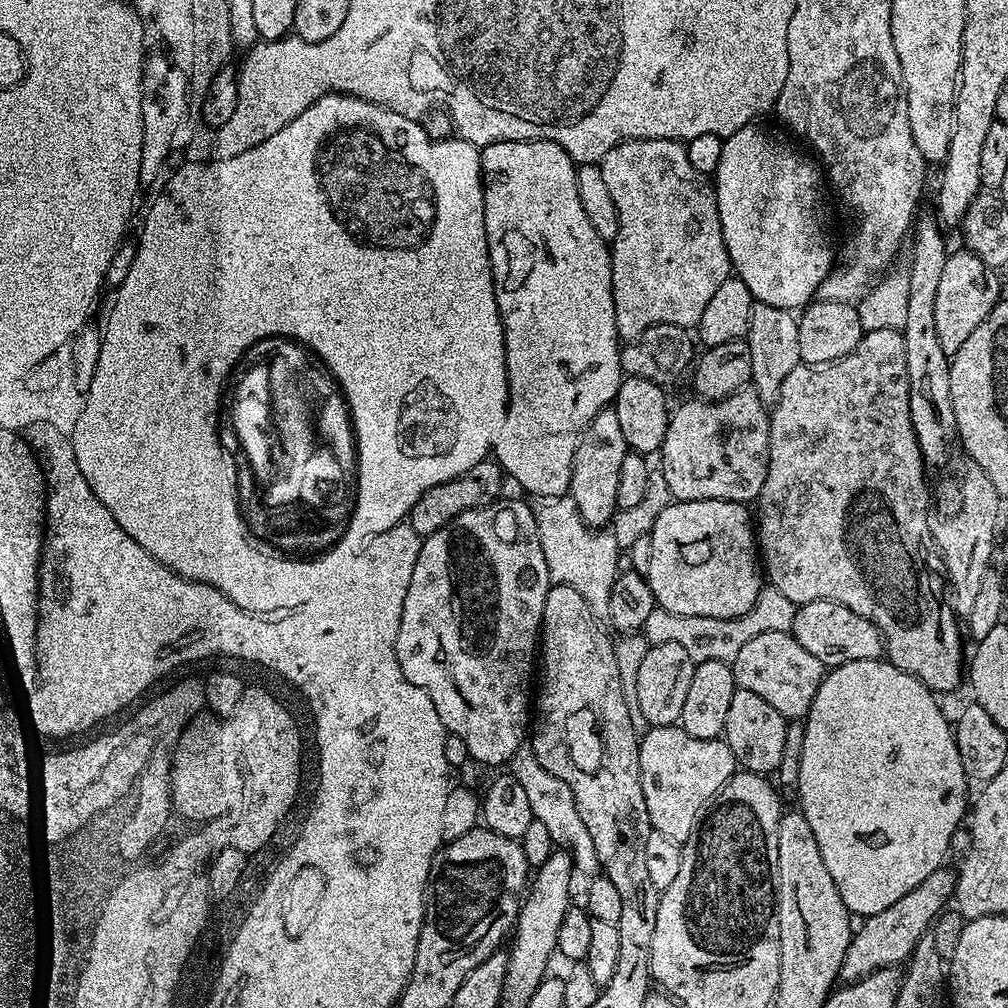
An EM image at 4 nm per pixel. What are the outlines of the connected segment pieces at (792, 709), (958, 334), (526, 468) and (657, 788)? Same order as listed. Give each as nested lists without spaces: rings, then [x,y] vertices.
[[[767,632],[758,634],[758,638],[750,638],[750,642],[738,650],[738,658],[730,663],[737,688],[745,688],[766,698],[778,714],[792,722],[807,717],[814,694],[818,694],[818,686],[826,675],[826,665],[818,662],[810,650],[805,650],[791,632]]]
[[[967,250],[959,251],[953,251],[946,258],[946,266],[942,269],[942,279],[938,282],[938,298],[934,298],[934,326],[938,330],[938,346],[942,346],[942,350],[950,358],[955,356],[958,350],[962,350],[966,338],[970,338],[970,334],[978,330],[980,323],[992,313],[1002,296],[1000,280],[996,277],[999,275],[993,269],[987,268],[982,258],[978,258]]]
[[[503,140],[489,144],[480,153],[480,171],[484,185],[484,225],[488,257],[492,267],[492,281],[496,291],[496,301],[500,311],[500,321],[504,327],[506,346],[506,370],[508,371],[508,410],[504,413],[504,423],[499,425],[494,436],[494,459],[509,477],[512,476],[529,492],[529,497],[563,496],[572,481],[572,463],[580,435],[590,426],[594,414],[609,407],[615,401],[622,373],[620,371],[621,341],[616,335],[614,322],[614,294],[612,293],[612,254],[609,245],[590,226],[586,210],[582,210],[582,198],[578,198],[576,181],[577,165],[562,146],[549,140]]]
[[[675,724],[649,727],[646,732],[639,737],[640,781],[650,822],[655,831],[666,834],[674,843],[687,845],[687,840],[697,835],[698,821],[706,805],[738,771],[736,759],[722,738],[694,738],[694,734],[686,734],[684,728]]]

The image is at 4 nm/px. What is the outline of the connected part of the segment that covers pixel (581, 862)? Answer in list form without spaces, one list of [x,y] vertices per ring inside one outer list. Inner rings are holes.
[[[523,744],[515,751],[514,755],[512,755],[509,760],[508,768],[510,774],[518,778],[518,782],[522,783],[522,787],[525,788],[525,793],[529,797],[533,819],[545,823],[546,830],[549,830],[555,845],[562,848],[569,848],[568,852],[572,857],[575,871],[579,875],[580,873],[584,874],[586,878],[597,875],[601,867],[598,862],[597,852],[594,850],[594,840],[590,837],[590,832],[586,830],[585,823],[582,822],[581,816],[577,814],[577,803],[574,802],[573,791],[570,790],[570,786],[567,786],[560,778],[546,771],[542,764],[538,762],[537,755],[534,754],[534,750],[530,744]]]

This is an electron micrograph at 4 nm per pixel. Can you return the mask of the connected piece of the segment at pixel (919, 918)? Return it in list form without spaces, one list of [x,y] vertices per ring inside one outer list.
[[[948,866],[936,868],[934,874],[930,874],[930,878],[922,878],[910,894],[902,894],[894,906],[886,906],[886,910],[867,917],[863,929],[852,934],[846,958],[840,967],[840,980],[855,982],[879,968],[903,965],[911,957],[916,943],[929,935],[939,914],[949,907],[956,895],[956,877],[957,873],[953,869],[951,872]]]

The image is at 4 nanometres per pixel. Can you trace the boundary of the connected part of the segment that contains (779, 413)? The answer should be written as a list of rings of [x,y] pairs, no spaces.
[[[874,330],[873,332],[865,332],[864,337],[858,342],[858,346],[854,346],[854,350],[850,354],[846,354],[846,358],[835,360],[832,364],[823,366],[813,366],[806,363],[799,363],[794,366],[794,370],[790,370],[790,374],[786,374],[786,382],[782,382],[782,390],[780,391],[780,399],[778,403],[771,409],[770,419],[770,442],[768,443],[768,469],[766,470],[766,482],[762,486],[758,497],[758,505],[760,504],[760,516],[758,512],[758,552],[762,557],[762,568],[766,573],[766,580],[769,585],[778,590],[782,590],[782,594],[786,594],[786,598],[790,598],[790,602],[802,605],[806,602],[818,602],[819,600],[829,600],[830,602],[838,602],[842,606],[846,606],[850,610],[854,610],[854,614],[858,614],[862,618],[869,620],[875,628],[880,631],[880,636],[884,640],[883,655],[888,663],[895,666],[898,670],[908,672],[914,678],[918,678],[918,682],[922,682],[934,694],[940,692],[952,692],[959,686],[960,680],[966,676],[966,652],[964,656],[964,648],[960,645],[960,632],[962,636],[962,628],[956,625],[956,616],[952,613],[952,608],[948,604],[944,604],[944,584],[946,588],[946,580],[939,576],[932,569],[932,560],[928,557],[928,544],[930,548],[930,524],[928,528],[928,480],[924,477],[926,465],[924,455],[918,446],[918,438],[914,434],[914,426],[910,422],[910,382],[908,381],[908,371],[906,370],[906,342],[904,334],[901,330]]]

